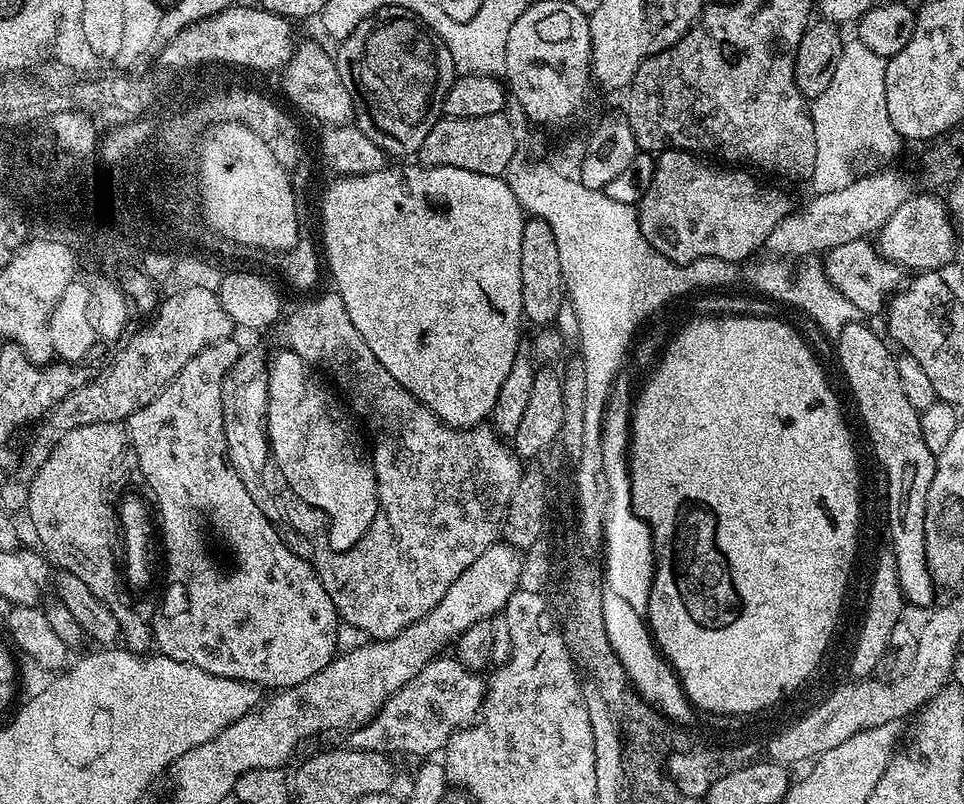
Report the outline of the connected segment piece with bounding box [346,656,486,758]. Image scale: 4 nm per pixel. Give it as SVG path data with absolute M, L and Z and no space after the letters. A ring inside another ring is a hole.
M439 656L418 672L402 690L381 706L370 723L347 733L346 744L360 752L406 752L426 758L443 751L453 732L467 728L483 709L486 684L481 675L470 672L455 657Z

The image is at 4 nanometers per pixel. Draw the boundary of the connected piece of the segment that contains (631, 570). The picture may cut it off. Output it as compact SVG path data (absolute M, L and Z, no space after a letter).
M628 462L622 466L610 466L610 470L602 473L603 483L608 491L610 506L606 506L603 543L603 579L612 576L612 588L620 592L627 604L641 614L647 613L648 599L652 589L652 570L654 567L654 549L651 539L616 540L619 536L632 536L645 527L641 516L632 511L632 484L628 479Z

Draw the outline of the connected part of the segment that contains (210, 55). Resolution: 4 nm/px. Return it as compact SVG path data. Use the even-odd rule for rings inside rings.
M229 6L212 17L185 26L158 53L158 60L165 68L200 68L203 64L233 64L233 69L253 68L256 72L283 69L292 57L293 21L259 6L235 8Z

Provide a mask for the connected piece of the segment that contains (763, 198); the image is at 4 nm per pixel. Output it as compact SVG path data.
M679 150L659 153L654 160L656 169L650 184L647 190L641 192L638 201L640 229L646 242L675 264L689 264L707 256L729 262L744 260L767 245L774 226L778 226L778 222L782 222L782 218L786 218L794 208L786 193L755 180L760 178L751 171L740 166L721 166L716 162L707 164L704 160L707 159Z

